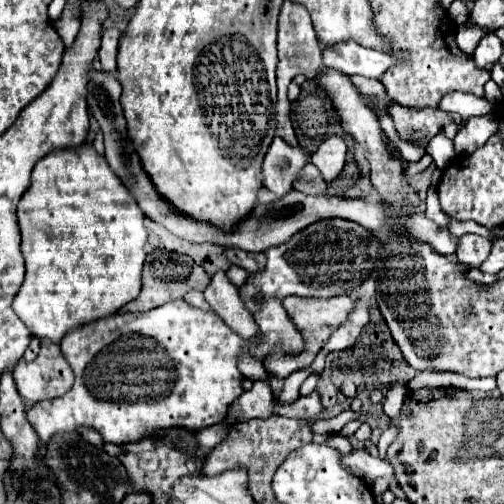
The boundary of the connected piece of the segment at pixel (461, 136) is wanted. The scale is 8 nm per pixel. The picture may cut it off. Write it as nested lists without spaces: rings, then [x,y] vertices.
[[[493,115],[469,117],[465,127],[455,135],[453,145],[457,155],[471,155],[475,149],[483,147],[487,139],[497,131],[499,121]]]

